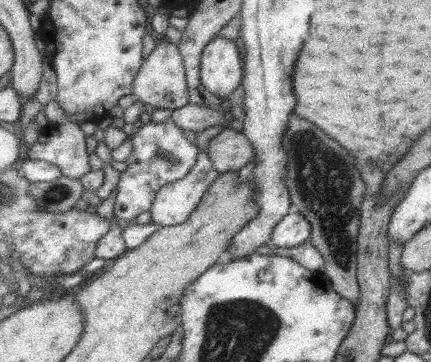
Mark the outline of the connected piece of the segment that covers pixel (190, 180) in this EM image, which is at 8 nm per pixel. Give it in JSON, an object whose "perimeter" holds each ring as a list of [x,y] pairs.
{"perimeter":[[[199,151],[193,167],[181,179],[155,192],[148,209],[151,223],[159,227],[182,224],[217,176],[208,154]]]}

